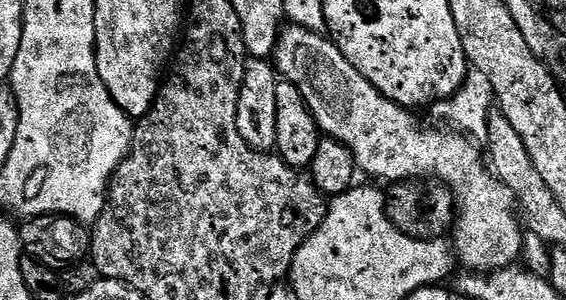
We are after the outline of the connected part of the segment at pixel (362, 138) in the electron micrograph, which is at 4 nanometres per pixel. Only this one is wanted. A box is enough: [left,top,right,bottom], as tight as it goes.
[271,25,523,273]

